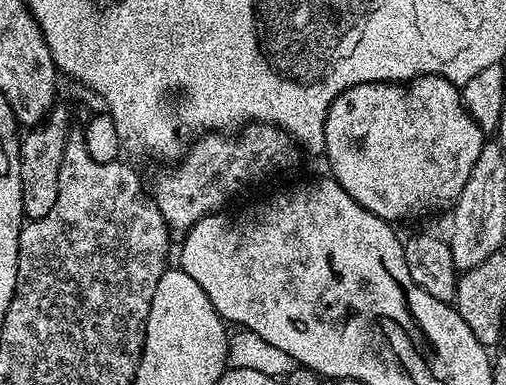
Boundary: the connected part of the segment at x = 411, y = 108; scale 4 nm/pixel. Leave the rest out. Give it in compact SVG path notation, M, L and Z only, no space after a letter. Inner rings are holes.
M419 76L415 80L406 82L377 82L376 84L358 84L346 88L340 96L329 106L329 114L325 118L325 142L323 152L331 163L330 175L365 210L369 210L377 218L388 222L395 220L411 220L414 216L427 216L430 212L439 212L442 208L450 209L455 200L465 190L465 182L469 182L469 174L473 174L473 166L481 155L485 143L485 133L478 122L467 113L463 105L462 91L453 83L440 76Z

